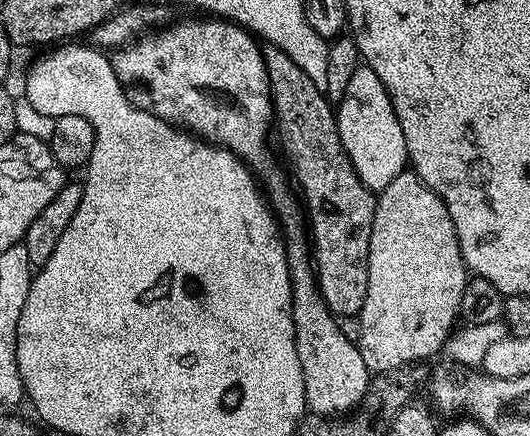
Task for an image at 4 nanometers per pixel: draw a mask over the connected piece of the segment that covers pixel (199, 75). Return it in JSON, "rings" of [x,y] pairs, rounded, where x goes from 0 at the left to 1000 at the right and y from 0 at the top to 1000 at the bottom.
{"rings":[[[417,39],[374,41],[381,44],[323,50],[217,115],[211,126],[215,165],[238,202],[249,241],[391,328],[430,342],[491,413],[492,436],[536,532],[551,654],[555,789],[574,856],[577,931],[594,952],[651,954],[681,924],[702,853],[687,837],[674,787],[657,782],[642,764],[638,732],[608,688],[600,642],[592,638],[589,567],[581,555],[572,477],[551,436],[542,394],[538,401],[525,385],[502,330],[502,317],[513,310],[517,236],[509,227],[494,108],[481,83],[445,53]]]}

